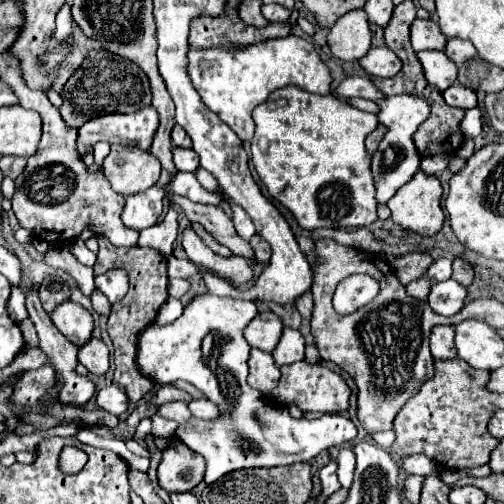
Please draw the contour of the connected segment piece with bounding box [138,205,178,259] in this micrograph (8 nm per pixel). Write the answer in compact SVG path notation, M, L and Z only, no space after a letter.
M170 205L170 211L166 213L162 223L156 227L148 227L140 231L138 245L140 247L152 247L160 251L166 259L172 255L172 243L178 235L178 213Z

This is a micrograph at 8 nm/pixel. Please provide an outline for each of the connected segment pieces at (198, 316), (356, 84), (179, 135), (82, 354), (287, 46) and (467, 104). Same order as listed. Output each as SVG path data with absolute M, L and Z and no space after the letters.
M202 293L184 307L182 317L174 323L164 327L148 325L138 337L136 365L144 377L152 379L156 385L184 379L200 389L204 397L220 409L220 417L212 421L190 419L186 425L176 429L176 437L206 459L204 481L208 485L236 469L310 461L324 449L352 441L358 433L354 421L342 415L322 415L312 421L294 419L286 407L268 403L258 391L248 387L250 345L244 337L244 329L256 313L254 301Z
M346 77L338 87L336 93L340 97L352 99L352 97L362 97L368 101L380 101L386 95L368 79L368 77Z
M174 125L174 129L172 129L172 143L176 147L192 147L192 141L188 139L188 133L180 125Z
M90 339L88 345L80 347L78 361L96 377L106 375L108 371L108 347L102 343L102 339Z
M282 37L270 39L252 47L232 49L202 49L202 51L188 50L188 73L194 89L202 95L204 105L214 111L242 141L252 141L254 135L254 121L252 109L274 91L286 85L296 85L304 91L330 95L332 91L332 73L326 63L316 53L314 45L302 37Z
M460 83L448 87L448 91L444 91L442 95L450 107L460 107L464 111L476 107L476 93L468 87L462 87Z

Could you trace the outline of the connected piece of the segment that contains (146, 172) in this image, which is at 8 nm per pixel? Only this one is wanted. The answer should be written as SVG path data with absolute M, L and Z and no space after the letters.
M112 145L102 171L120 195L134 195L152 187L160 177L160 161L140 147Z

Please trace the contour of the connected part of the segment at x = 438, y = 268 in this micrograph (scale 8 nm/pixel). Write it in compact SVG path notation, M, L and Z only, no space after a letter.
M442 257L438 261L434 261L426 273L426 277L432 281L432 283L438 283L438 281L446 281L448 277L452 275L452 261L448 257Z

